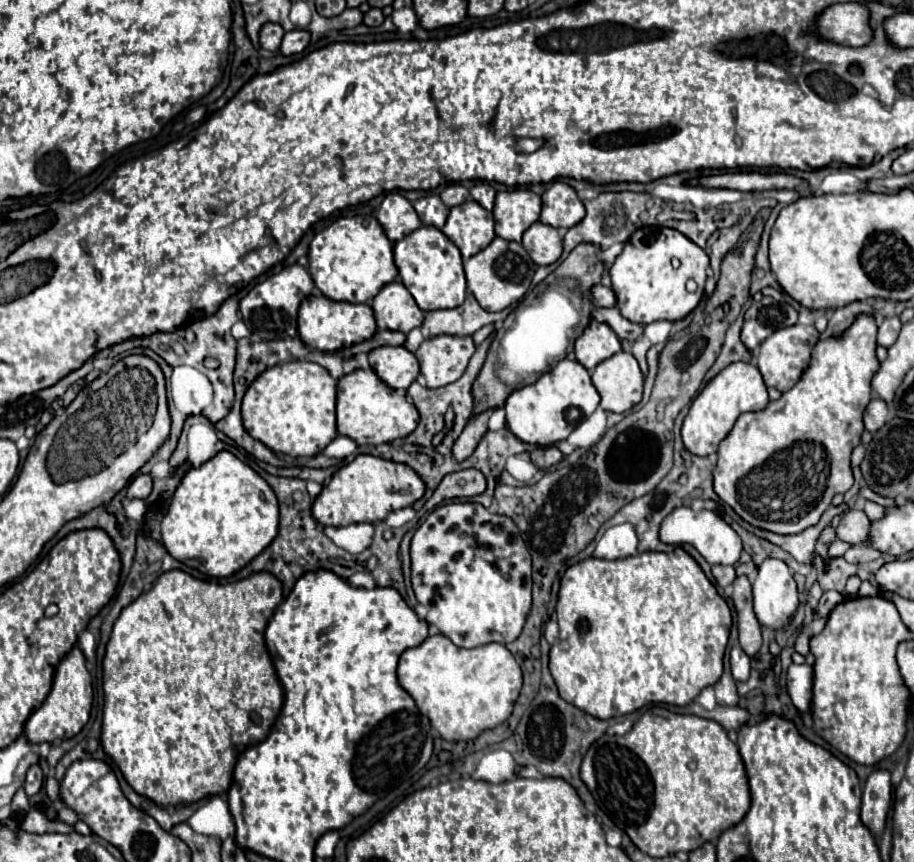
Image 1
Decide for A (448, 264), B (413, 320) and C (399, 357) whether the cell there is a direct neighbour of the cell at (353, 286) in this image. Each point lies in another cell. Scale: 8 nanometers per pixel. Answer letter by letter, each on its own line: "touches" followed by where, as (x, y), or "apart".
A: touches (394, 261)
B: touches (383, 286)
C: apart

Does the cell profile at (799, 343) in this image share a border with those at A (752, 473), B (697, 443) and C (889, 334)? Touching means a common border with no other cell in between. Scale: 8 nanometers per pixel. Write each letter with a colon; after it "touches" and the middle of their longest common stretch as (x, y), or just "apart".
A: touches (805, 370)
B: touches (760, 374)
C: apart

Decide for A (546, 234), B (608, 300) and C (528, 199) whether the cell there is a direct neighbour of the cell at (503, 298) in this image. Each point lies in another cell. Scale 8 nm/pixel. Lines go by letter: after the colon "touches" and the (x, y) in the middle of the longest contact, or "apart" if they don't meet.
A: touches (529, 254)
B: apart
C: touches (508, 240)

